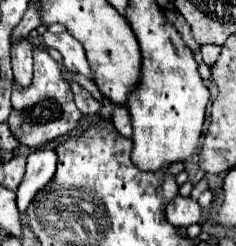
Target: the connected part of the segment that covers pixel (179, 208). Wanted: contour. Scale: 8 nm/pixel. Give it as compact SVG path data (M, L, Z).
M177 195L165 209L165 217L173 227L189 227L201 221L201 207L193 197Z

